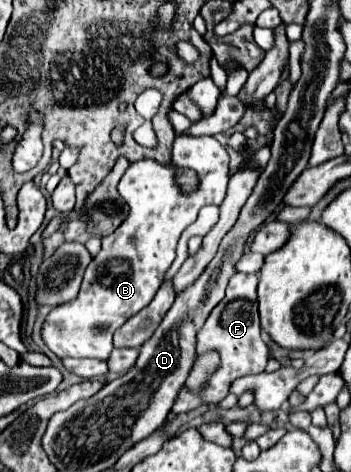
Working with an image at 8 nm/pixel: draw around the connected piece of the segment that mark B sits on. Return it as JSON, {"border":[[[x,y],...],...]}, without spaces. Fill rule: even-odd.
{"border":[[[177,135],[172,146],[172,165],[164,167],[156,161],[144,159],[138,163],[132,163],[120,185],[118,191],[130,205],[130,215],[126,221],[108,237],[102,239],[102,249],[100,253],[90,261],[84,281],[80,287],[80,293],[74,301],[64,303],[56,307],[42,329],[42,337],[46,345],[58,355],[58,357],[96,357],[96,359],[108,359],[112,353],[112,335],[118,327],[122,327],[132,315],[136,315],[140,309],[144,309],[164,283],[164,275],[170,269],[172,261],[176,259],[176,243],[182,235],[182,231],[196,221],[199,210],[206,205],[222,203],[227,191],[229,181],[229,161],[230,157],[226,147],[218,143],[213,136],[185,136]],[[178,167],[190,167],[198,173],[200,184],[198,189],[192,193],[184,193],[174,183],[174,171]]]}

